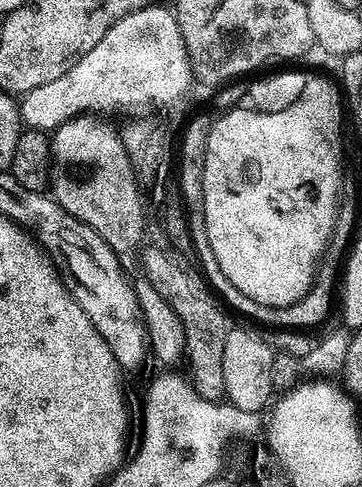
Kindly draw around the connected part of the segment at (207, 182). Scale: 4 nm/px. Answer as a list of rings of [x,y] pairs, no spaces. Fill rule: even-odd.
[[[310,76],[302,85],[301,95],[283,111],[265,112],[256,108],[250,110],[226,109],[214,121],[207,139],[206,162],[203,168],[203,208],[207,224],[207,240],[211,244],[211,252],[215,252],[215,264],[243,292],[243,296],[251,296],[251,300],[259,300],[259,304],[267,304],[271,308],[283,308],[295,304],[311,288],[313,275],[317,273],[317,264],[329,245],[329,237],[337,215],[337,200],[341,193],[343,175],[341,175],[341,98],[342,91],[338,83],[329,78]]]

